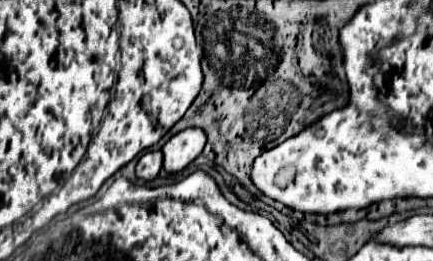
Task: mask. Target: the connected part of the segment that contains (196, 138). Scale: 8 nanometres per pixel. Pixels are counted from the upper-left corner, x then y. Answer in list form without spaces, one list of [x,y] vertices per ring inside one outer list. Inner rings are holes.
[[[188,128],[172,136],[164,146],[164,170],[180,172],[194,162],[206,146],[206,132],[202,128]]]

